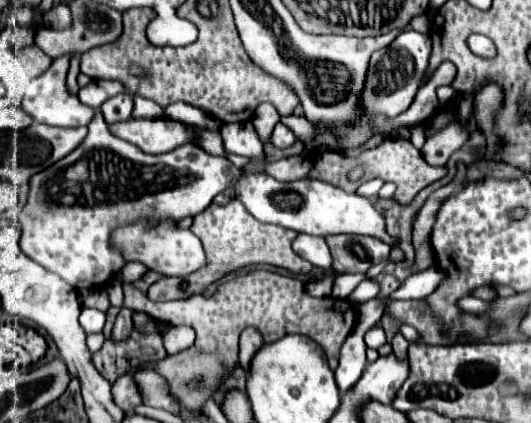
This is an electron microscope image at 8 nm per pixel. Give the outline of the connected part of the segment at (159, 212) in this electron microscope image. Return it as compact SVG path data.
M98 113L92 123L88 125L88 135L86 139L74 149L70 155L54 163L52 167L44 169L42 173L34 175L30 179L30 195L28 195L28 205L22 207L20 213L20 225L22 225L22 251L38 261L42 267L48 271L56 273L62 277L66 283L70 283L76 289L90 289L90 287L104 287L122 267L124 259L118 251L108 247L110 231L128 223L134 223L136 219L146 219L146 217L156 217L156 219L184 219L184 217L194 217L202 213L210 201L222 193L224 189L236 185L236 181L242 175L248 173L266 173L272 175L278 181L296 181L306 177L312 171L311 153L324 153L324 151L340 151L340 135L332 129L322 129L316 125L316 135L314 141L306 145L302 155L290 155L282 157L278 161L266 163L266 153L264 153L264 143L258 137L252 121L242 121L242 123L228 123L222 127L224 133L224 145L226 151L244 155L250 159L248 165L242 169L236 169L228 159L224 157L212 157L204 153L196 145L180 145L168 153L160 155L146 155L132 143L114 137L108 131L108 125L104 117Z

